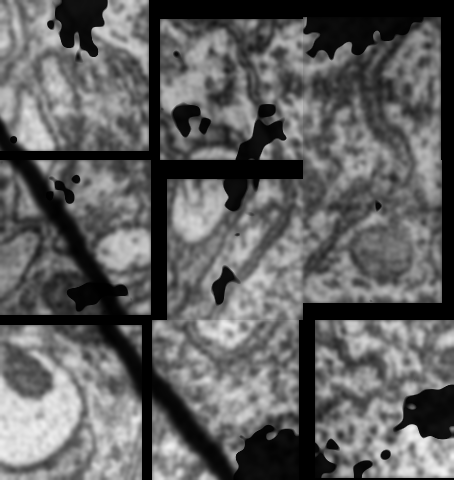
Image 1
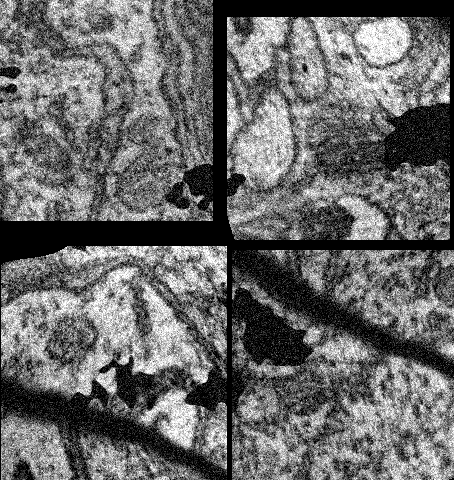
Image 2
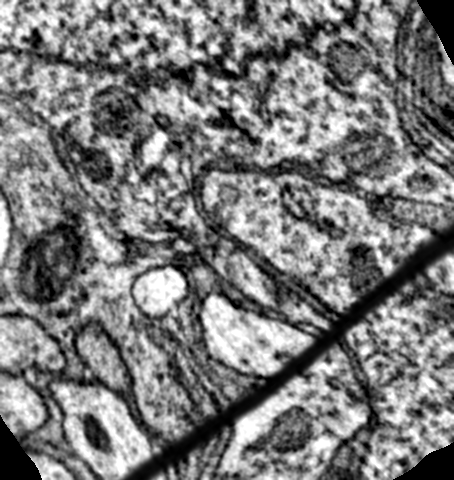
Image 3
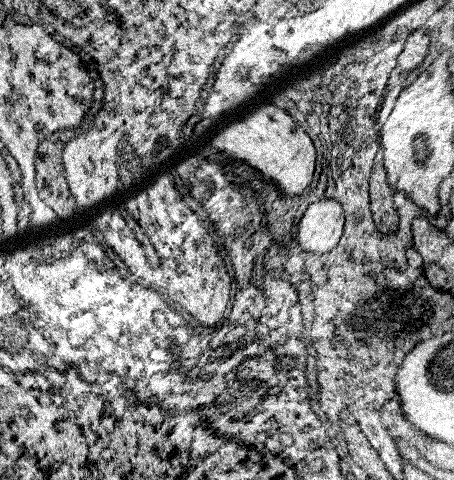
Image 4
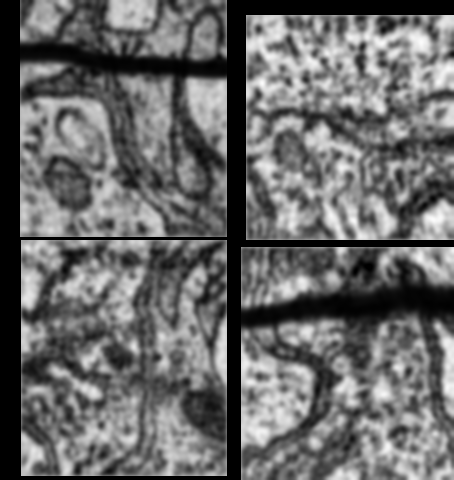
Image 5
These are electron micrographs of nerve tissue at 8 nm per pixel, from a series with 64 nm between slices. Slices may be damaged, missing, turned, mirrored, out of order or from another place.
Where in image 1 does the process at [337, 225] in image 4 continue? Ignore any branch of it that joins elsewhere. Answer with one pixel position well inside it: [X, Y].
[126, 250]

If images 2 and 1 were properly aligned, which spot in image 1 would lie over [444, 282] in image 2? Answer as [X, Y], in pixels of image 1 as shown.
[442, 355]

